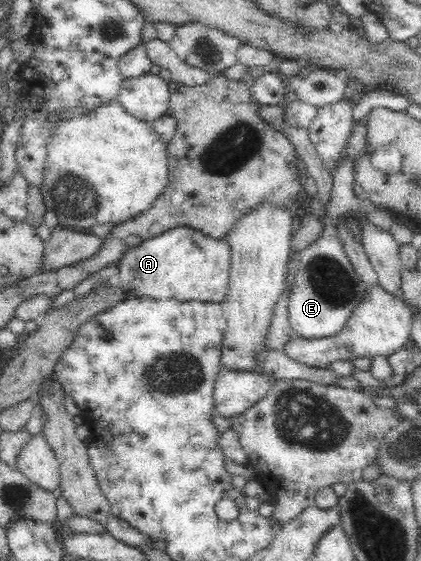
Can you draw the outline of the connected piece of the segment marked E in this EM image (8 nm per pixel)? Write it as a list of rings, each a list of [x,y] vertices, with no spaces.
[[[335,216],[321,217],[321,236],[300,252],[294,283],[290,288],[288,321],[294,335],[307,339],[333,336],[343,330],[351,313],[363,301],[367,290],[355,272],[336,233]]]

